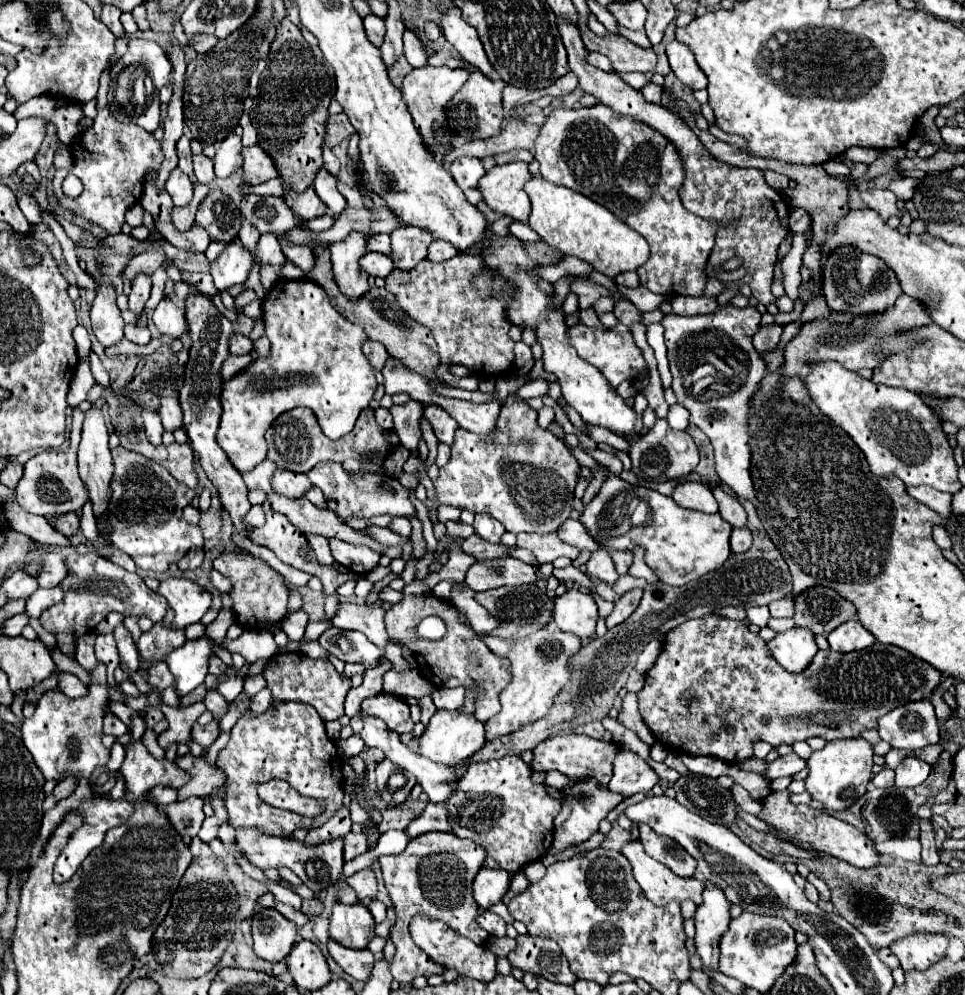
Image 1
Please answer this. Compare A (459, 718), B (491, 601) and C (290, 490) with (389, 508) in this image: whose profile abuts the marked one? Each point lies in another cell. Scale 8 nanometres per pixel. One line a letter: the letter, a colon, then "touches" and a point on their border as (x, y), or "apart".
A: apart
B: apart
C: touches (310, 479)

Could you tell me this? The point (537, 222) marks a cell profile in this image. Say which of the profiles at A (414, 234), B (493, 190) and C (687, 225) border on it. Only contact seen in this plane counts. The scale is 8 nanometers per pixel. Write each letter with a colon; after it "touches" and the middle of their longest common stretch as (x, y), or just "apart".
A: apart
B: touches (528, 197)
C: touches (605, 208)

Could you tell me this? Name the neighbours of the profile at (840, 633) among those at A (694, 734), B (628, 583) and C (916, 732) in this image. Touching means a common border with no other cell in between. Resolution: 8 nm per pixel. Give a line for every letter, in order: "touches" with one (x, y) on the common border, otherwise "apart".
A: touches (852, 650)
B: apart
C: apart

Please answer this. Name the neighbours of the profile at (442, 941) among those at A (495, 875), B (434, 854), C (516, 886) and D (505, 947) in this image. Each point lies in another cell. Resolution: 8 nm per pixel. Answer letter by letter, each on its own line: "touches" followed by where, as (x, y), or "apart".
A: apart
B: touches (443, 922)
C: apart
D: touches (491, 951)

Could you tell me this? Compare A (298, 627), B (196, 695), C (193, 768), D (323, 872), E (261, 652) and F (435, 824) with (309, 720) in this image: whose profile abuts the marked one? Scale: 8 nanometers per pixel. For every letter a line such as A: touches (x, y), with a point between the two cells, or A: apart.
A: apart
B: apart
C: touches (223, 772)
D: touches (263, 833)
E: apart
F: apart

